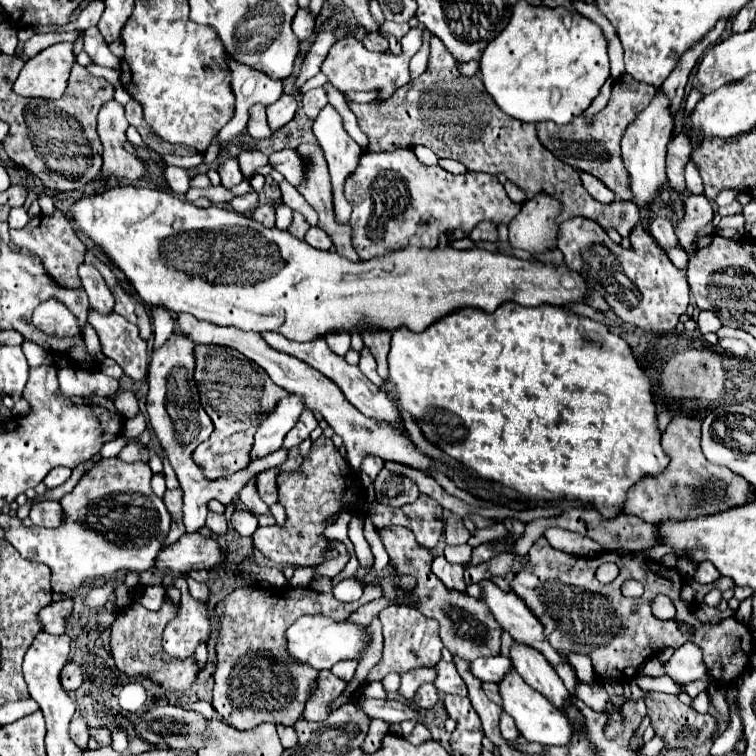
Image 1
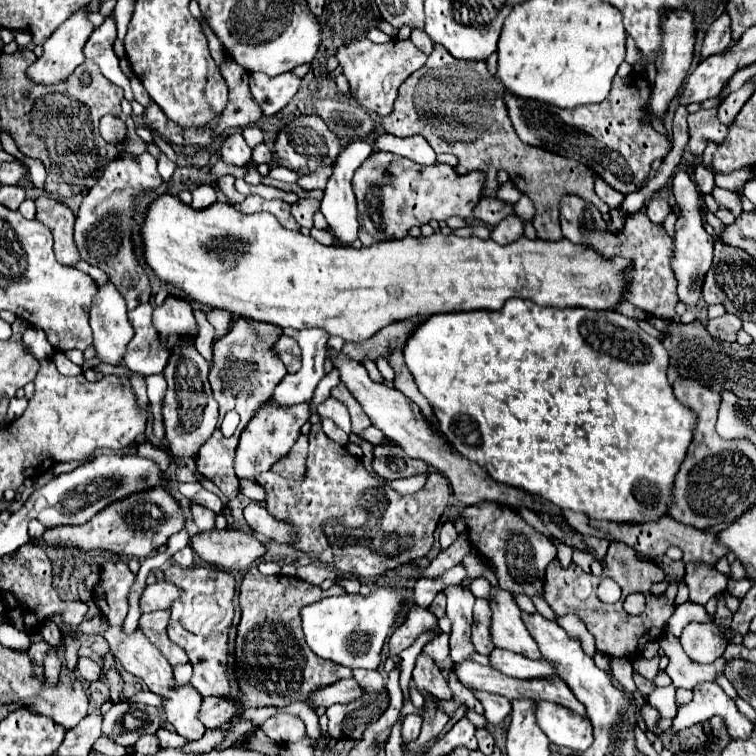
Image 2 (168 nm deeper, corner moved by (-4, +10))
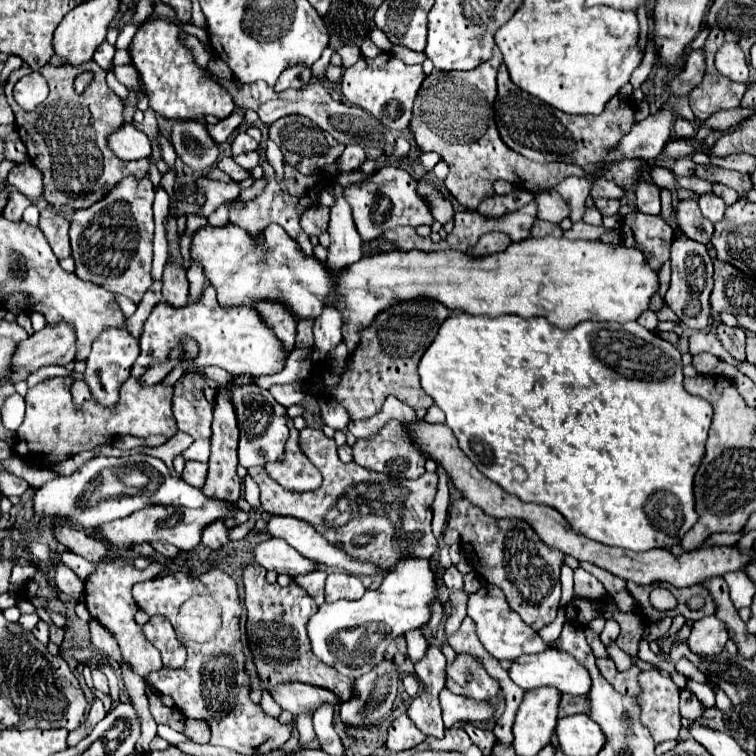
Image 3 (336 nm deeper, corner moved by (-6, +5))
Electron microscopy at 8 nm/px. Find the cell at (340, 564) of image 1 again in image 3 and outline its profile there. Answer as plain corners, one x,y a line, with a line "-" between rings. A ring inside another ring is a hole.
413,554
401,556
393,570
383,578
377,592
365,592
359,600
339,600
335,604
323,604
309,620
307,630
313,652
319,660
335,666
349,678
359,678
385,658
385,650
393,638
407,630
423,628
431,618
431,604
439,600
437,578
427,558

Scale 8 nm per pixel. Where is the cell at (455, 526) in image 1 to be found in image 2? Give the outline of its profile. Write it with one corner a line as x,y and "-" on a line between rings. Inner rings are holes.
447,521
443,527
441,527
441,547
447,549
455,539
457,539
457,529
455,529
455,523
453,521

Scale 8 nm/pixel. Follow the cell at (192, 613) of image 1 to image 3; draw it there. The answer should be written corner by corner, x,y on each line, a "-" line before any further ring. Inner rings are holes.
211,570
201,578
187,578
185,572
171,572
155,580
135,584
133,596
141,610
149,616
165,616
175,630
179,630
177,614
181,606
191,600
191,630
187,624
183,634
179,634
187,650
187,662
175,672
165,672
165,668
151,672
145,680
161,696
171,696
175,700
175,708
185,718
207,722
211,730
209,744
225,746
241,754
255,754
283,746
289,740
291,724
281,726
277,718
265,714
261,706
251,702
249,694
243,692
243,688
251,688
251,678
245,670
245,654
241,648
241,602
237,584
227,574

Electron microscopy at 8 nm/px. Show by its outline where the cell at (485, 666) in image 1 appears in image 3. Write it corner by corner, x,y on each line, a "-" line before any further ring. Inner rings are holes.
547,648
539,654
519,656
513,662
509,676
523,690
531,690
531,688
539,688
539,686
555,686
561,694
573,694
573,696
583,696
591,690
591,676
589,676
587,668
579,666
579,662
571,654
555,650
555,648

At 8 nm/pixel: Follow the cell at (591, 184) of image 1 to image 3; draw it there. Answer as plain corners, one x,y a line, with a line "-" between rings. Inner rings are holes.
595,198
593,200
595,208
601,212
601,216
613,216
619,210
619,200
609,200
609,198

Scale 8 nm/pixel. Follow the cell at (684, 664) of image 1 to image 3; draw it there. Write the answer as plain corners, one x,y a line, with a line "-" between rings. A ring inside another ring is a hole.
705,616
693,624
687,642
695,654
713,656
725,648
727,638
729,638
727,624
721,622
717,616

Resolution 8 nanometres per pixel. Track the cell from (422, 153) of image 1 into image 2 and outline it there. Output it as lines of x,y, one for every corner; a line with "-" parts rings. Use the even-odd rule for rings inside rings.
379,133
379,135
375,135
373,147
381,149
381,151
383,149
391,151
395,155
403,155
407,159
417,161
419,165
431,165
431,163
435,163
435,151
431,149
431,145
421,135
399,139
399,137
389,135
389,133

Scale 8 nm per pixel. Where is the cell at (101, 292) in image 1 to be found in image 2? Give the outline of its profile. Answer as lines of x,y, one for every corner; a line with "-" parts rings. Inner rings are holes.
111,281
99,285
91,307
91,329
97,357
109,365
121,365
125,345
133,337
127,307

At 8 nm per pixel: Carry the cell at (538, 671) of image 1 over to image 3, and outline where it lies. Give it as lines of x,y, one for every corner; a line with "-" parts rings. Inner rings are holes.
483,584
475,594
471,594
469,602
467,602
467,616
475,622
477,638
481,640
485,650
497,660
515,660
523,654
535,654
535,652
543,652
543,648
547,648
547,644
541,640
541,636
535,630
531,630
531,626
527,626
519,618
519,614
515,614
507,606
507,600
503,598
503,590
499,590
497,586

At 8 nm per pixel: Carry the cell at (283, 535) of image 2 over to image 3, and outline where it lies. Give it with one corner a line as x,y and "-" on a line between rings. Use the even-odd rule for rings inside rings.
271,516
267,522
267,532
269,532
269,536
287,540
289,546
299,550
307,558
317,560
331,568
345,570
349,574
381,576
381,574
389,572
389,570
377,568
373,562
363,562
363,560
351,558
343,548
327,542
311,524
307,524
303,520
295,520
289,516

